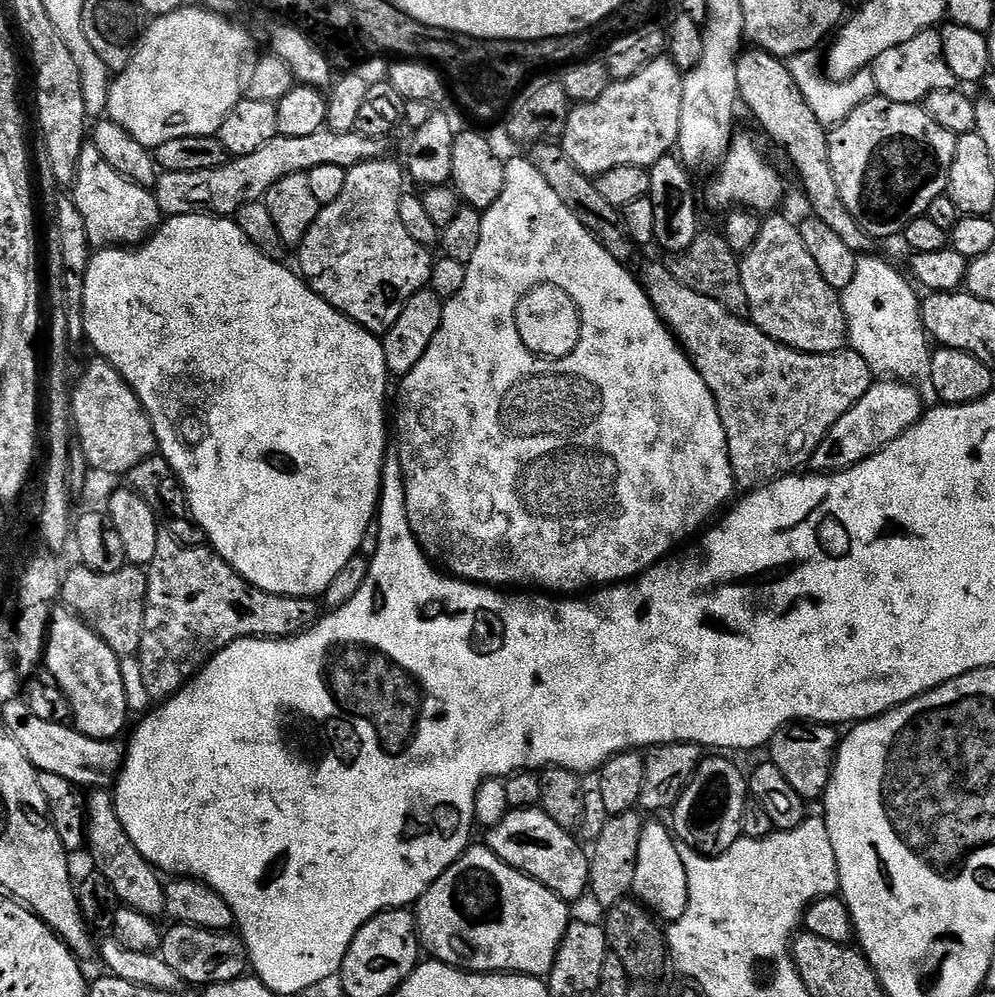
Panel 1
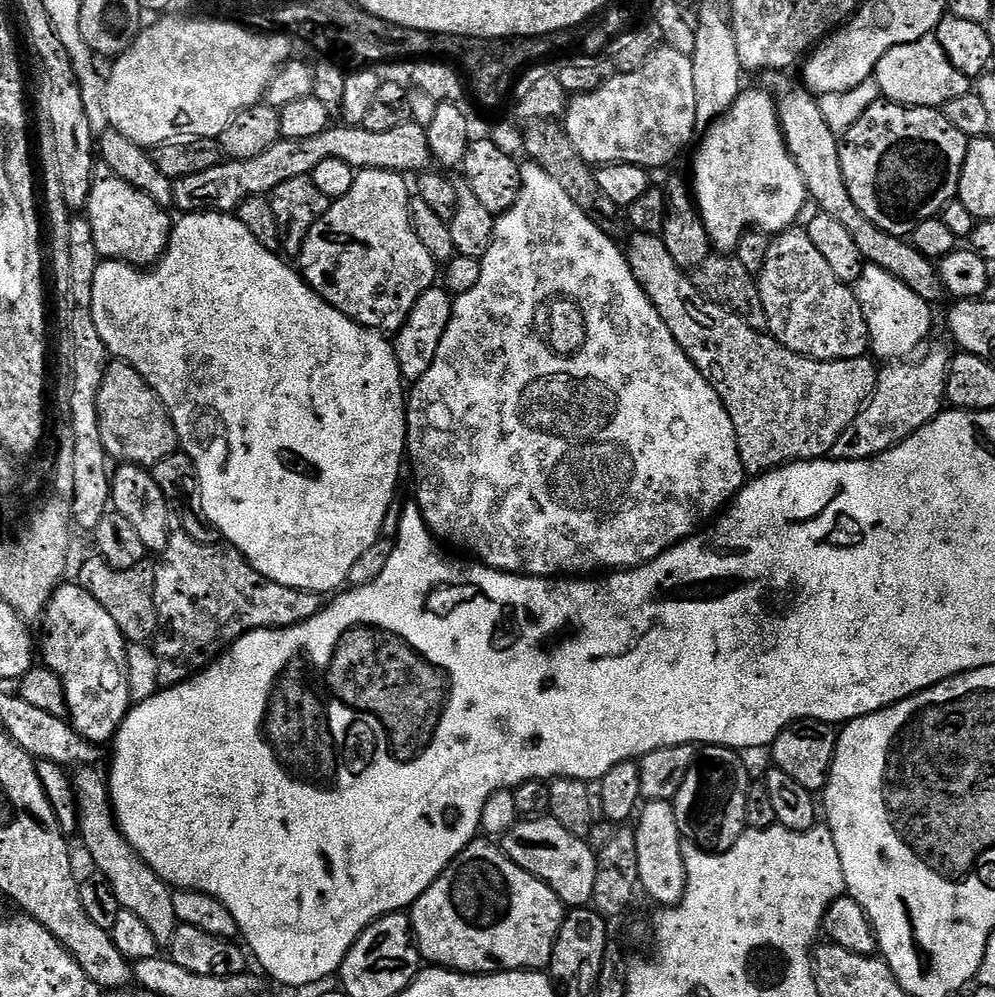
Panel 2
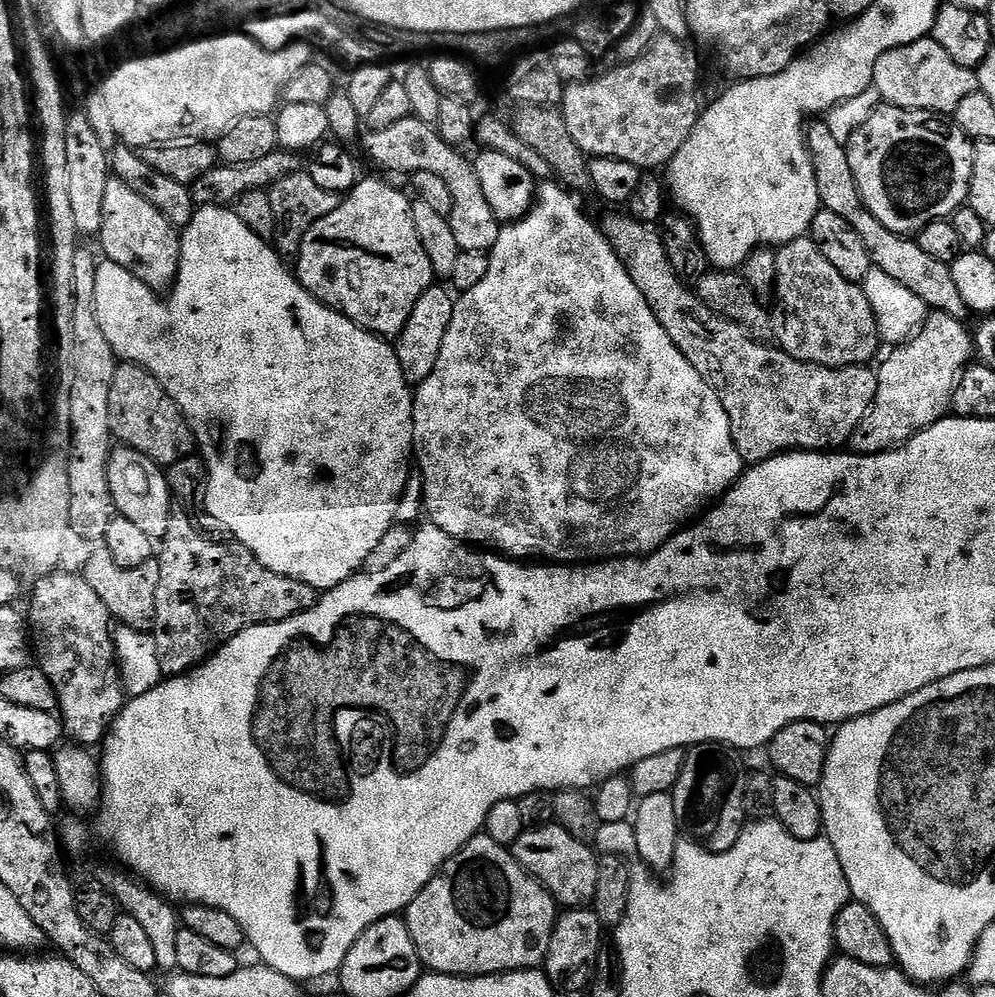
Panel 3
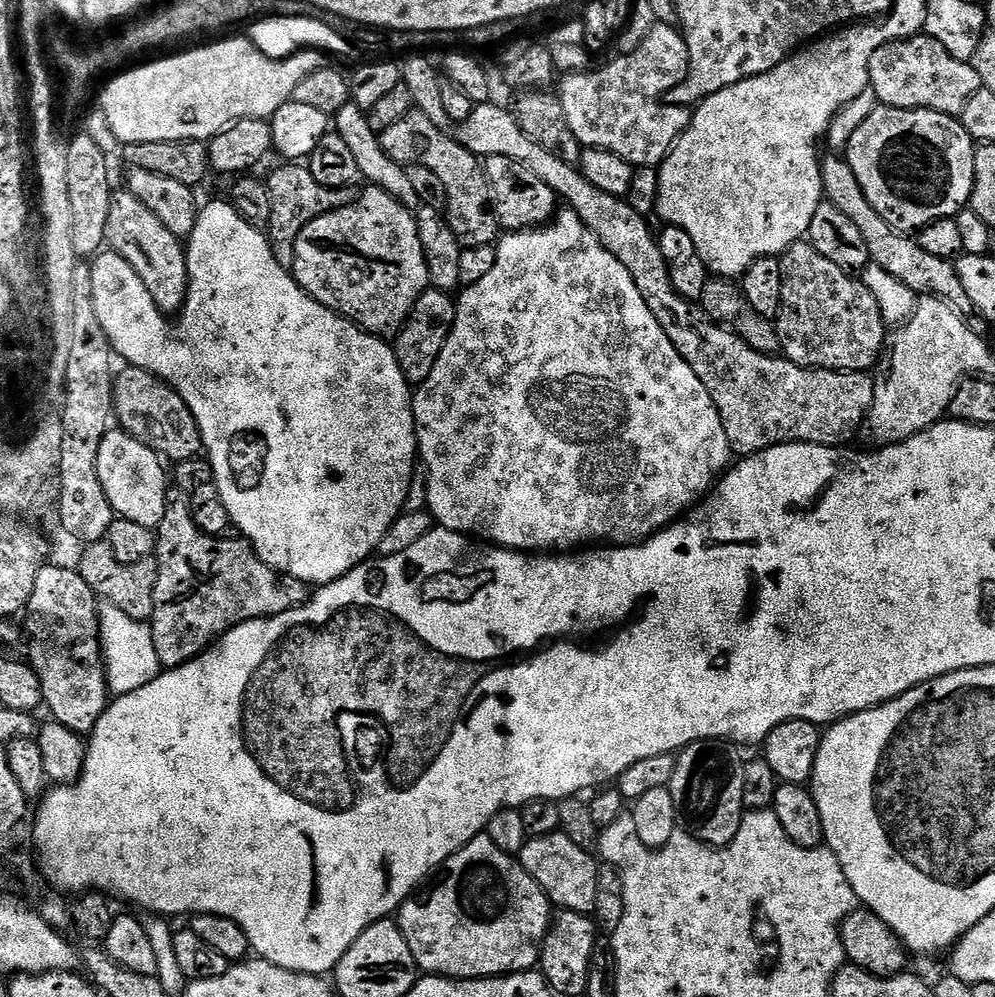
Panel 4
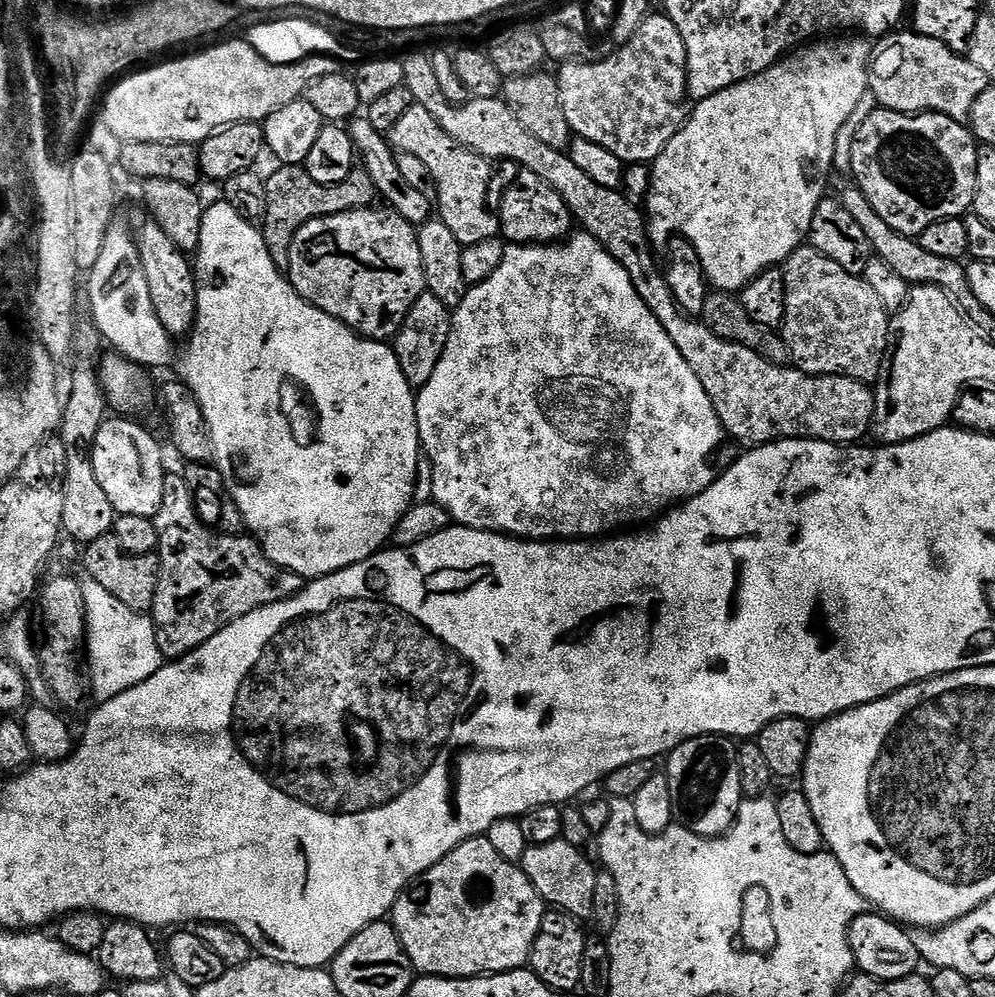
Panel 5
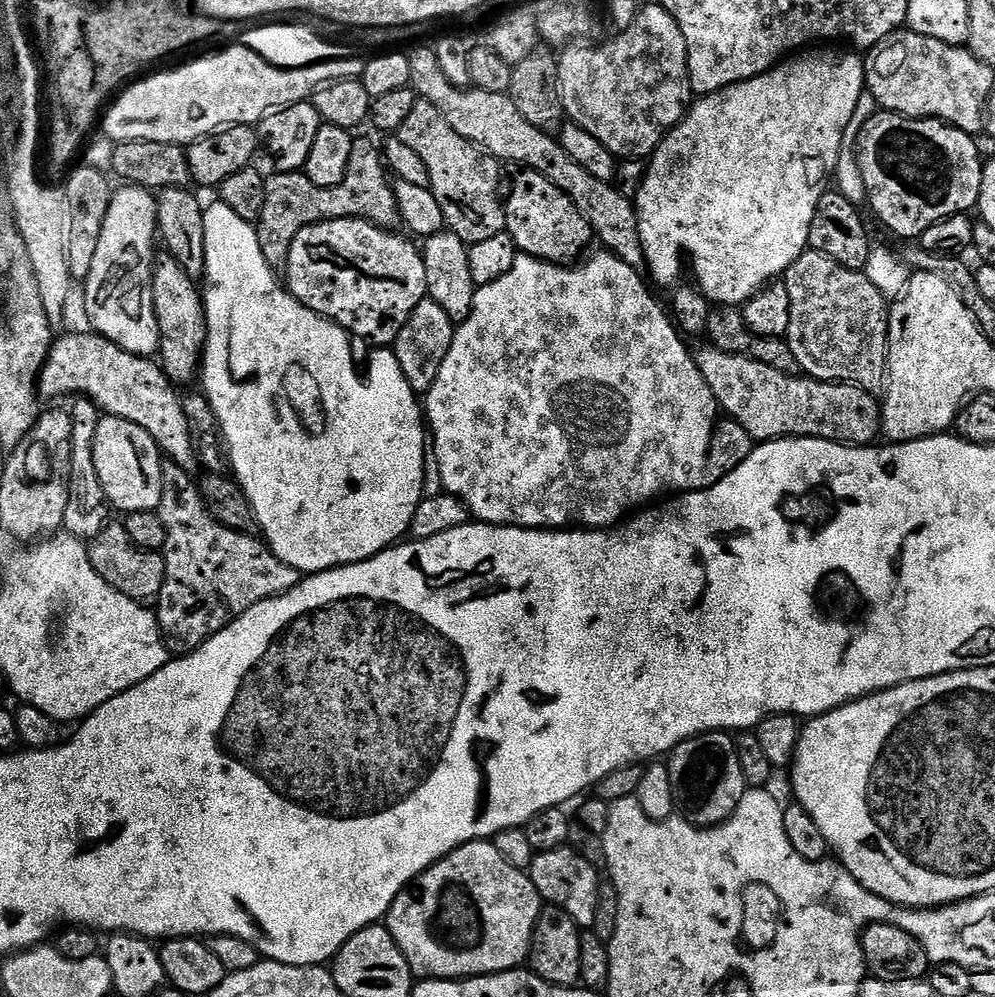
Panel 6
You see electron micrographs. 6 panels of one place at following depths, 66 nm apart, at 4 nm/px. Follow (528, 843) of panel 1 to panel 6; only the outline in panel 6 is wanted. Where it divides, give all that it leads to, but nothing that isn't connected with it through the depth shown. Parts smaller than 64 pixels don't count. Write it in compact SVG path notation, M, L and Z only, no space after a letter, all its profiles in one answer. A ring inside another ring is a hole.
M571 846L537 852L532 860L530 875L538 890L541 901L545 905L560 908L581 930L591 930L594 918L598 915L598 894L602 876L598 873L597 865L592 864L583 854Z

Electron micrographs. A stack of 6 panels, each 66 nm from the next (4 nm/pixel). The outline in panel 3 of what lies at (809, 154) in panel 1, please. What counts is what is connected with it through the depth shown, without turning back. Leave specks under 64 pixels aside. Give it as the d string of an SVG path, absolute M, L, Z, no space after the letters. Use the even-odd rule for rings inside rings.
M809 123L806 143L814 166L814 178L818 182L821 205L834 214L842 214L842 218L846 218L846 222L858 230L858 238L862 238L872 259L872 267L882 270L882 274L890 274L890 278L895 278L901 286L906 286L906 290L911 290L918 298L922 298L922 302L932 312L949 312L957 320L967 321L970 313L958 294L958 286L954 286L951 267L938 262L938 258L930 258L930 254L923 252L922 246L918 246L915 239L886 230L886 226L882 226L882 222L878 222L878 218L874 218L874 214L870 214L867 206L860 201L860 191L850 170L847 147L838 142L838 138L834 138L828 123Z

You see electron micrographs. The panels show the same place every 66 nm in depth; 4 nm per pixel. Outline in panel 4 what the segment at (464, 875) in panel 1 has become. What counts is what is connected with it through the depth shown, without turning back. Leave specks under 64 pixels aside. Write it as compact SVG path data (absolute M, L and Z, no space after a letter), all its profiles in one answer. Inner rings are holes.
M486 834L475 836L469 844L462 846L451 858L441 864L438 871L417 891L408 897L398 909L398 923L406 938L406 946L410 946L410 954L414 954L414 962L421 973L434 976L446 976L453 980L482 980L493 976L503 976L513 972L527 972L535 969L540 962L540 948L548 933L548 925L554 915L553 905L548 896L534 882L534 878L520 865L515 855L508 855L498 848Z

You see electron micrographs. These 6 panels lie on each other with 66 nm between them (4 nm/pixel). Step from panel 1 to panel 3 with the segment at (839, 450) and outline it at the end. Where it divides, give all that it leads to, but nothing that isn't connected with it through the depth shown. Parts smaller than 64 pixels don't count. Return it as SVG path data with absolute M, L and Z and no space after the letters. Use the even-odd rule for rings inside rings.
M932 312L920 325L920 331L911 340L893 347L884 361L879 361L880 368L875 369L878 378L878 394L867 416L854 430L847 447L858 456L873 456L886 452L890 448L905 444L916 432L930 427L934 422L949 415L952 403L952 391L961 372L968 367L974 356L974 340L964 329L965 325L949 312Z

